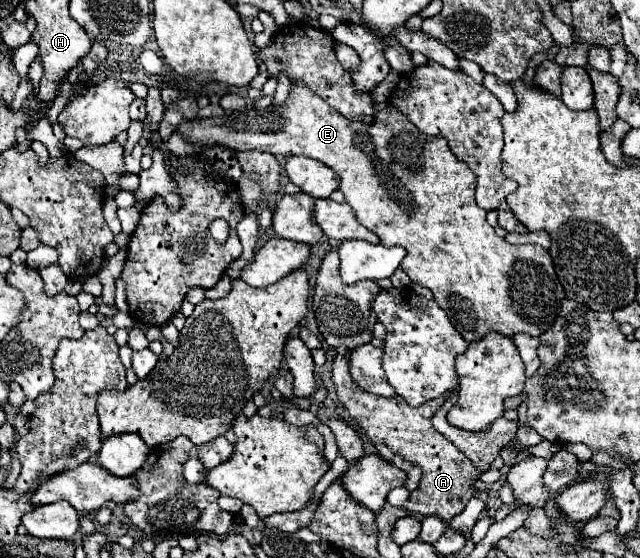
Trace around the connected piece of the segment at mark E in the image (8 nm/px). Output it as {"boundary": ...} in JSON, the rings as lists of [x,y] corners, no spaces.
{"boundary":[[[293,82],[289,98],[281,106],[269,106],[265,110],[249,110],[235,116],[217,116],[207,120],[187,120],[177,128],[187,140],[211,144],[227,144],[231,150],[261,150],[275,156],[309,156],[333,168],[341,174],[341,192],[347,204],[355,210],[357,220],[381,238],[383,246],[403,246],[409,254],[401,262],[407,276],[427,286],[435,302],[447,312],[457,332],[475,342],[487,332],[495,330],[505,336],[517,332],[529,336],[541,336],[551,328],[559,316],[561,300],[565,298],[563,286],[557,280],[553,260],[549,252],[535,244],[513,246],[505,238],[499,238],[485,220],[485,210],[475,204],[475,174],[469,166],[451,154],[447,140],[429,138],[419,132],[407,118],[391,108],[389,102],[375,104],[373,122],[351,122],[339,112],[331,110],[313,90],[301,82]]]}

